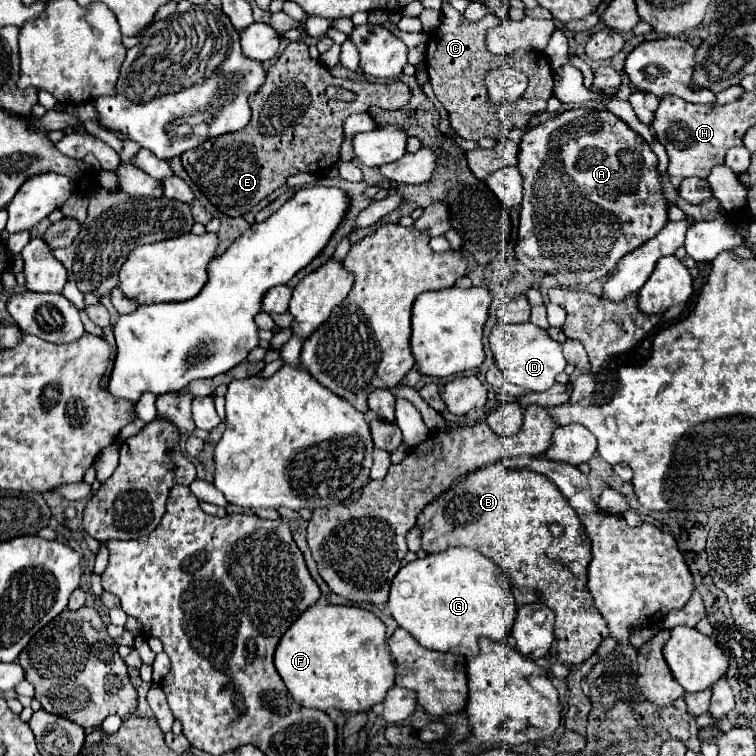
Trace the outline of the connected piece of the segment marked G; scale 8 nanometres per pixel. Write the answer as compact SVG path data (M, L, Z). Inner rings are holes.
M447 547L399 569L389 593L391 617L423 647L435 651L477 655L479 637L501 641L513 627L517 607L499 567L475 549Z

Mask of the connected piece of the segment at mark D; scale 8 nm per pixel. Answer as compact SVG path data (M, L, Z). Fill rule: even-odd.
M517 323L517 325L495 325L489 337L491 351L495 355L495 363L505 375L509 383L515 383L527 391L547 391L555 377L565 369L567 361L561 351L561 343L549 337L549 333L533 323Z

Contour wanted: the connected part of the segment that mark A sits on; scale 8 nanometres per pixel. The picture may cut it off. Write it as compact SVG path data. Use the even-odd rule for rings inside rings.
M569 109L531 127L521 137L517 159L523 175L523 203L515 255L525 267L553 275L565 289L577 289L605 277L625 253L655 237L667 223L669 203L661 191L655 153L639 133L607 109Z

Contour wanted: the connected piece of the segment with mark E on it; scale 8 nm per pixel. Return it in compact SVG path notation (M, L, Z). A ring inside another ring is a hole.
M293 41L285 47L285 51L279 55L275 65L267 69L267 79L263 87L251 95L249 105L253 111L253 117L249 125L241 131L227 133L221 137L207 139L203 145L185 151L181 155L181 163L191 177L191 181L199 187L199 191L225 215L229 217L241 217L249 213L261 199L271 195L275 189L285 185L289 175L295 173L319 173L321 159L323 159L323 175L329 171L329 167L335 163L339 155L339 147L343 141L343 123L351 113L363 113L367 107L377 105L383 109L401 109L409 103L411 91L405 83L395 81L389 85L379 83L367 83L367 81L349 81L349 79L337 79L329 73L327 67L319 59L313 59L307 51L307 45L303 41ZM329 85L345 87L357 93L357 101L343 103L343 101L329 101L325 97L325 89Z

